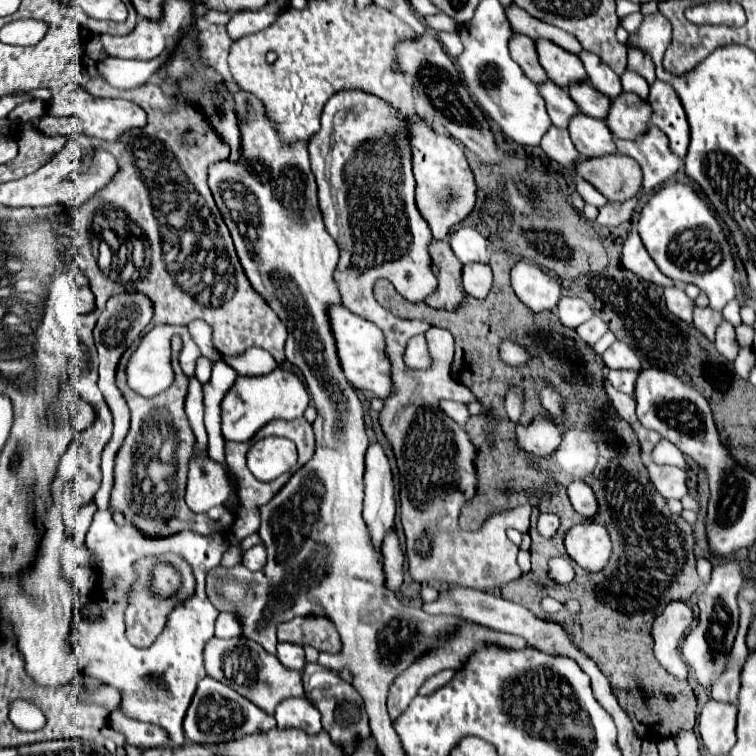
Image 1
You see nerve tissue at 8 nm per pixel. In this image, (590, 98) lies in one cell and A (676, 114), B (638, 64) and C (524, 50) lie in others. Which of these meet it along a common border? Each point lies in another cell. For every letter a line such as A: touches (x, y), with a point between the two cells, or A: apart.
A: apart
B: apart
C: apart

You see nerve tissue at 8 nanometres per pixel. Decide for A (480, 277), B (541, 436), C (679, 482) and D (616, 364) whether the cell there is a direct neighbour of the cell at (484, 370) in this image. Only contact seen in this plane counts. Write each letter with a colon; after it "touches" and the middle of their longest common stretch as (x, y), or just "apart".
A: touches (490, 287)
B: touches (516, 442)
C: touches (651, 481)
D: touches (603, 363)

